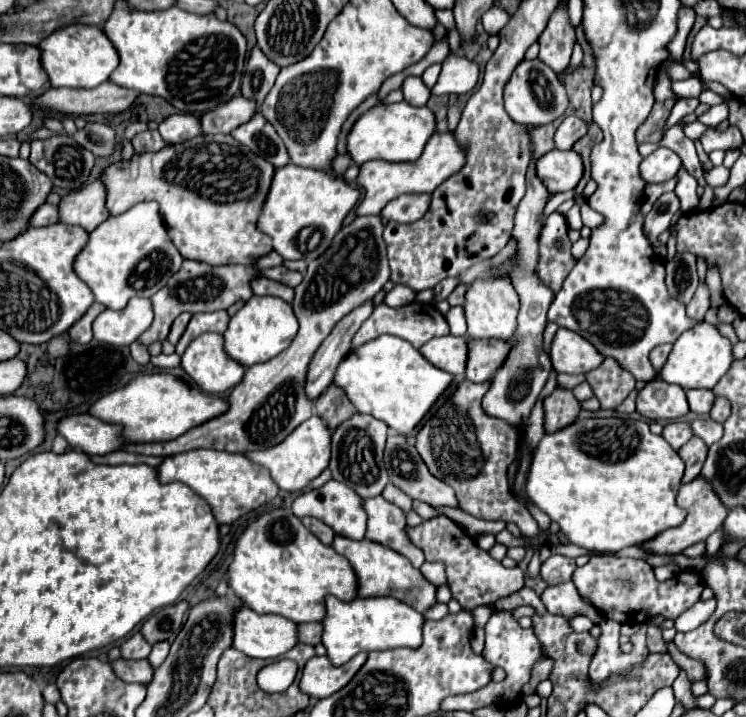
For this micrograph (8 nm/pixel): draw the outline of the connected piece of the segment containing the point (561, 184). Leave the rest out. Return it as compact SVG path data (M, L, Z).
M554 148L536 160L536 174L550 194L574 190L582 172L582 158L574 150Z

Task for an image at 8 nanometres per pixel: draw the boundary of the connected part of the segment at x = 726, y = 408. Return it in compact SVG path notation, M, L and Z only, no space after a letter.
M716 398L714 406L710 410L710 418L716 422L726 422L726 418L730 416L730 402L728 398Z

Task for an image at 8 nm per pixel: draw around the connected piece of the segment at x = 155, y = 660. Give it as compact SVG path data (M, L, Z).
M158 642L158 644L152 646L152 652L150 652L150 656L148 656L148 662L152 664L152 668L158 668L158 666L166 660L168 648L170 648L168 642Z

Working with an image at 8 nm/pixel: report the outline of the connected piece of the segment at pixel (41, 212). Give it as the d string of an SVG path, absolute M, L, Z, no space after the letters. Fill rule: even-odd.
M44 204L38 208L38 212L32 216L32 226L50 226L58 222L58 206Z

